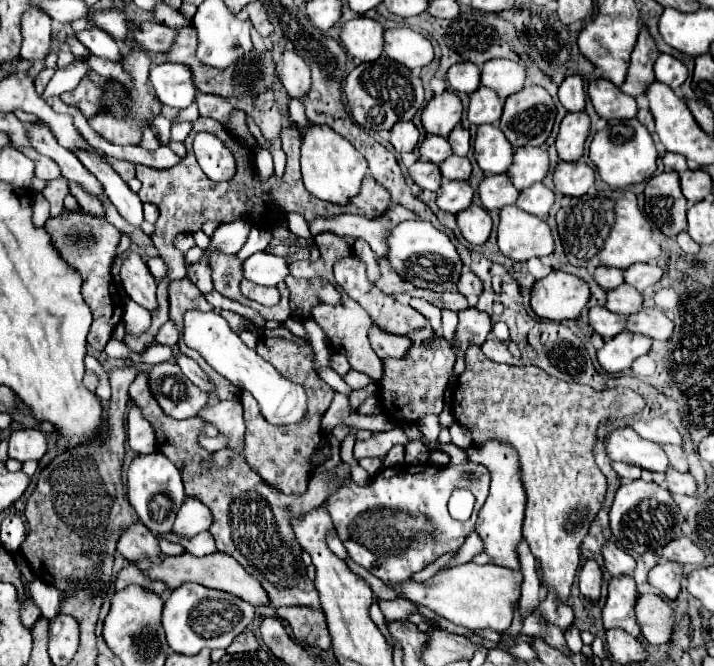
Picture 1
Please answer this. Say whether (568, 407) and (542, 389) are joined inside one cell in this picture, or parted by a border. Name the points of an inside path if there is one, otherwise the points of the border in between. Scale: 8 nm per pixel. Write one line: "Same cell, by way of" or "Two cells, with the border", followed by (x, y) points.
Same cell, by way of (555, 397)

